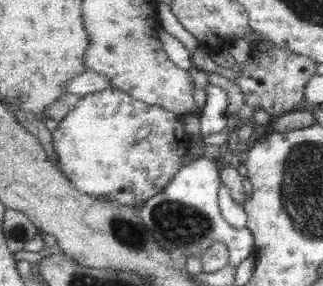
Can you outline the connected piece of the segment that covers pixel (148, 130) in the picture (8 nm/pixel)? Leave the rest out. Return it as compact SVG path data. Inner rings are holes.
M105 87L79 97L74 107L51 132L56 163L77 190L99 198L105 196L130 207L159 193L179 172L179 160L187 150L189 137L183 130L183 124L172 112L161 106L141 102L128 92L113 87Z

